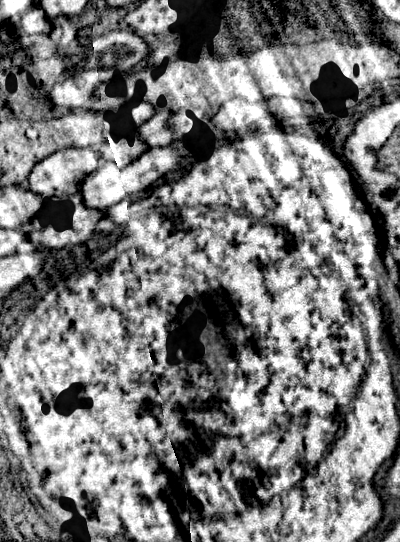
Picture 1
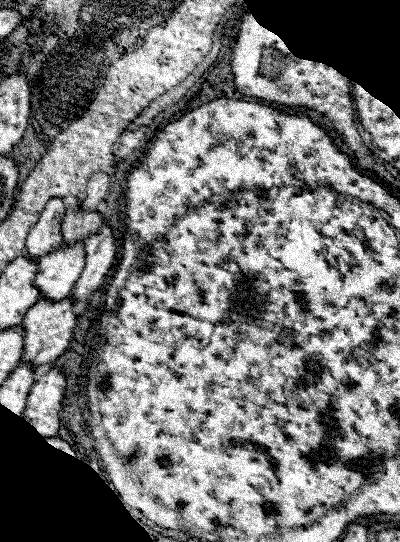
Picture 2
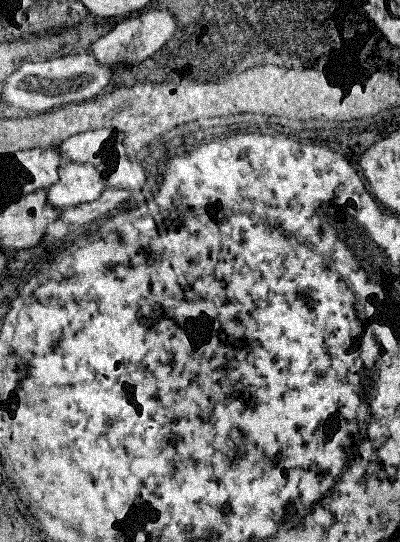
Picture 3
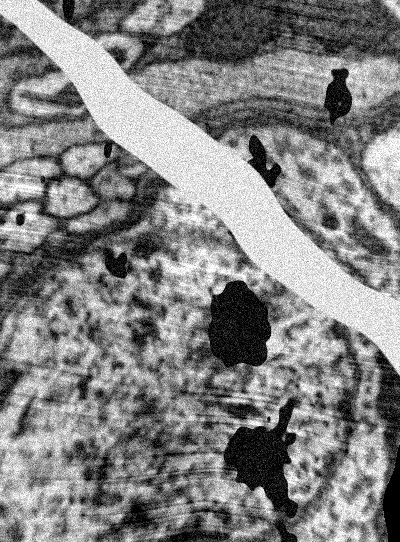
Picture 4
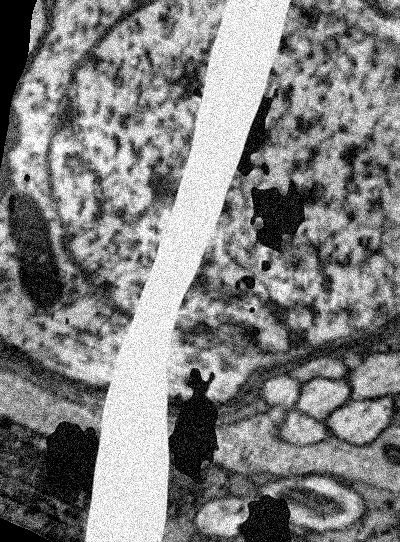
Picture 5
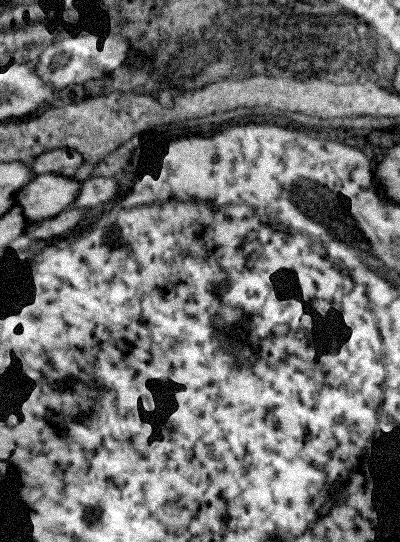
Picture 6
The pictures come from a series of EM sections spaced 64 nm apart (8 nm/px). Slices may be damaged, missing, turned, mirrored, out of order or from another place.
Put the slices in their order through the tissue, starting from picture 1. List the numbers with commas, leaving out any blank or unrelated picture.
1, 2, 4, 3, 5, 6

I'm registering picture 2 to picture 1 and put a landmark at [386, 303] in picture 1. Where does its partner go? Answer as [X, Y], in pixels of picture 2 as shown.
[369, 179]

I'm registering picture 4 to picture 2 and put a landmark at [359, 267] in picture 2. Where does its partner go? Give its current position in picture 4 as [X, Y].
[303, 394]

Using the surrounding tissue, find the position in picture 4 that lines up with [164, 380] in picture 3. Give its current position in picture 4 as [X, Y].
[148, 397]

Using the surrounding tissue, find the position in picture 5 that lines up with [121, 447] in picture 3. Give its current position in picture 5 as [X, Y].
[345, 133]

